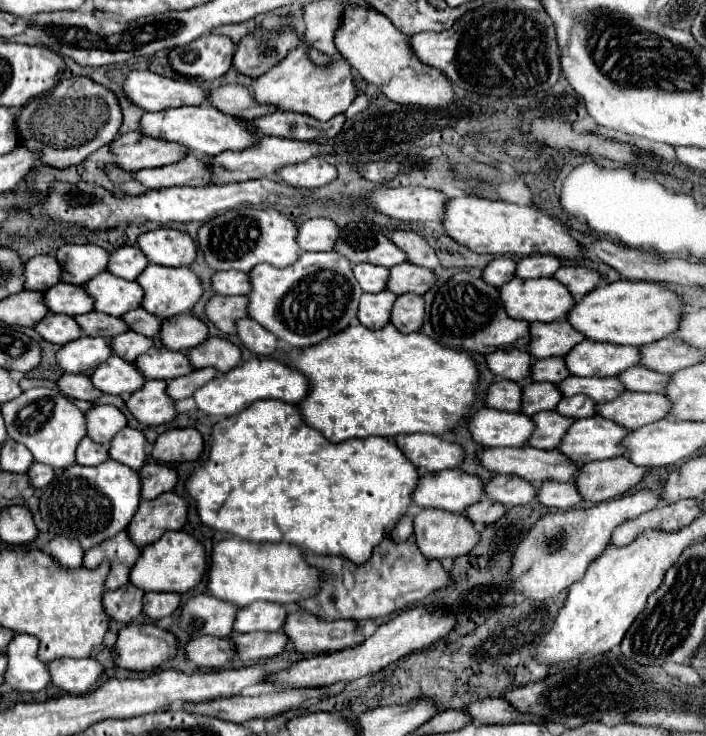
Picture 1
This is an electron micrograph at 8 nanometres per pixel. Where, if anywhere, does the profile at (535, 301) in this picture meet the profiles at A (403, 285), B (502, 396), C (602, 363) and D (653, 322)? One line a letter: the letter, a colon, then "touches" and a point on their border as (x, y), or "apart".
A: apart
B: apart
C: apart
D: touches (569, 310)

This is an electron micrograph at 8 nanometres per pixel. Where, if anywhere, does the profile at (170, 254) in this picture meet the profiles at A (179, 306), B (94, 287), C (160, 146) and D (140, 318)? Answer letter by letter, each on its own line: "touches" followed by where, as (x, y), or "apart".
A: touches (168, 266)
B: apart
C: apart
D: apart

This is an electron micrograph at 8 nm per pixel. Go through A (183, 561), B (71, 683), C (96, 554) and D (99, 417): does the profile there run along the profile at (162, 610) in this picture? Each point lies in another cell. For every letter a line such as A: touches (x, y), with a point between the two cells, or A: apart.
A: touches (163, 592)
B: apart
C: apart
D: apart

